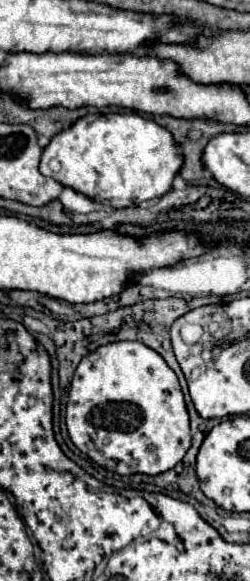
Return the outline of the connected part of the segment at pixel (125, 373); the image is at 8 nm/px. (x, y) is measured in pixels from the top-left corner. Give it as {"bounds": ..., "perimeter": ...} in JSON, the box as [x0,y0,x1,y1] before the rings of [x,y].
{"bounds":[65,342,191,474],"perimeter":[[[111,342],[79,362],[69,386],[65,420],[73,444],[93,462],[117,474],[163,474],[175,468],[191,446],[189,414],[179,380],[167,362],[141,342]]]}

